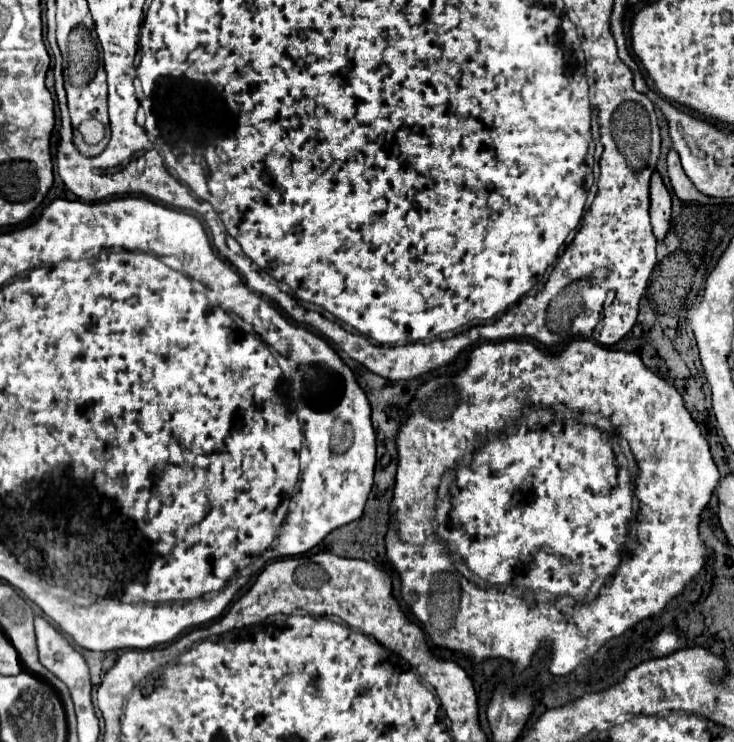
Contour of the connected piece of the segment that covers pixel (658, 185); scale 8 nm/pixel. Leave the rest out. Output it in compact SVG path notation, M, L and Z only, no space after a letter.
M655 172L651 176L651 226L655 238L661 242L665 240L669 232L669 222L671 222L671 196L661 180L661 176Z

